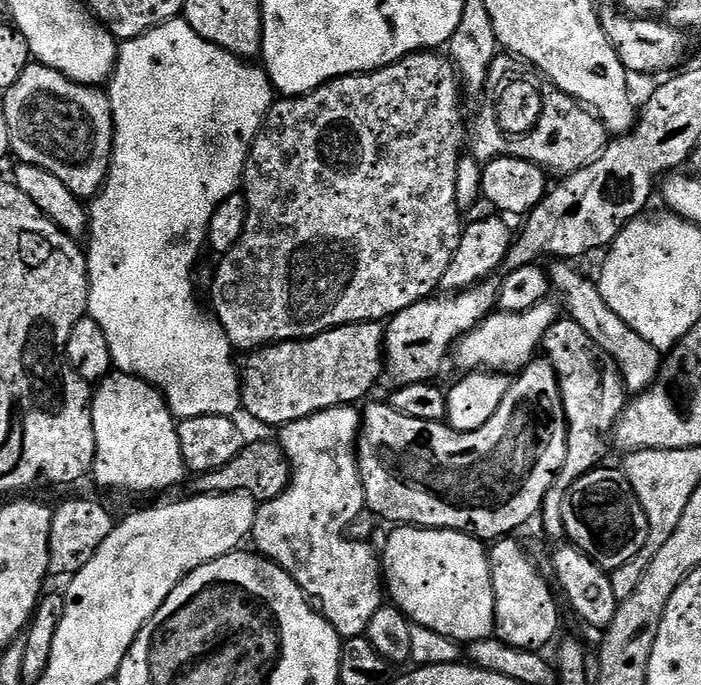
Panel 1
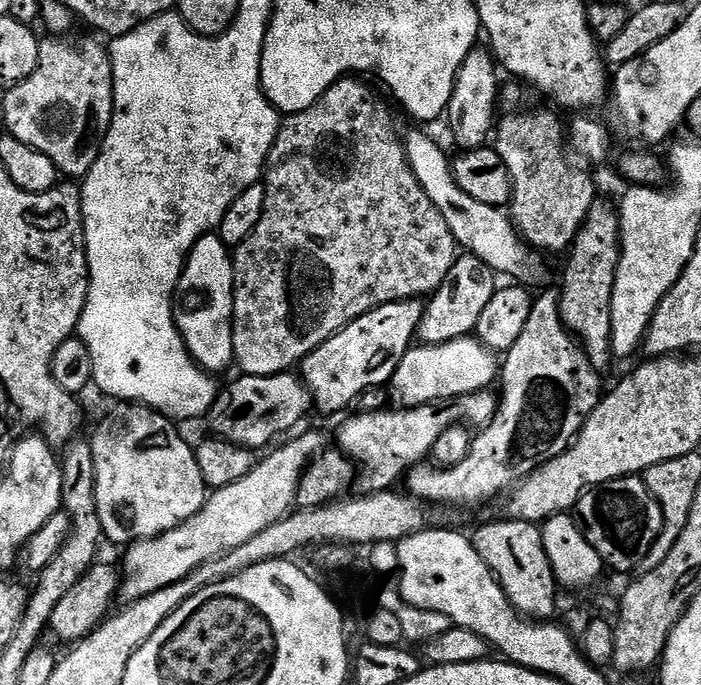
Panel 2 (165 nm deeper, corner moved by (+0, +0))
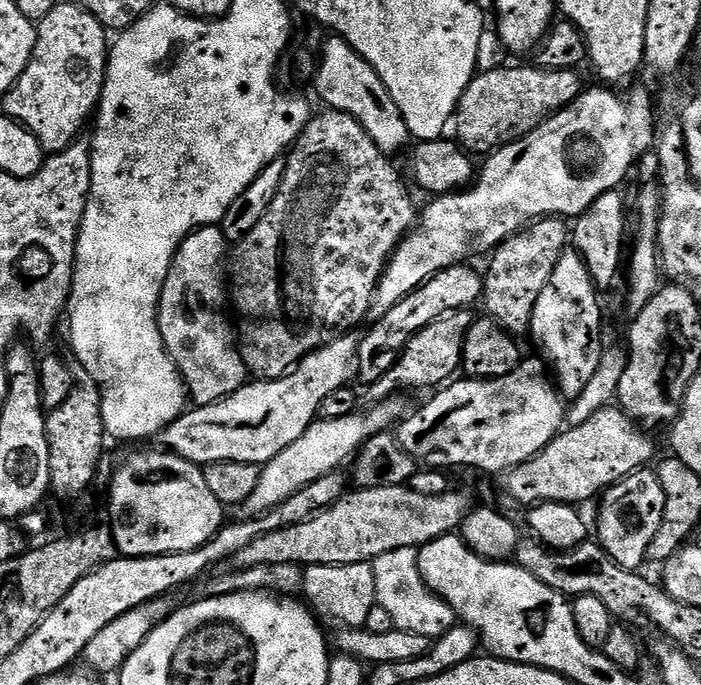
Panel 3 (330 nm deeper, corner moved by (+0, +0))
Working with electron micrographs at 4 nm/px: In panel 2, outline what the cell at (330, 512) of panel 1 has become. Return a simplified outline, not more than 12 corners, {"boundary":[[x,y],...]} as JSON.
{"boundary":[[492,390],[438,404],[360,412],[339,451],[359,491],[387,492],[457,426],[479,430]]}

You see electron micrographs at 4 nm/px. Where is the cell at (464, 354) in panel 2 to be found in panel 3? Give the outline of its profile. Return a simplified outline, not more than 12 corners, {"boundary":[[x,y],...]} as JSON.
{"boundary":[[400,400],[317,418],[261,467],[242,505],[261,516],[343,469],[367,440],[399,425]]}

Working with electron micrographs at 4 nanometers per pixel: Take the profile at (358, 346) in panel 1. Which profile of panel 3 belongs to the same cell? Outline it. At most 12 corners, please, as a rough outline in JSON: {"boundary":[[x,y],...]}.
{"boundary":[[467,263],[431,276],[363,333],[358,376],[383,378],[410,338],[471,309],[484,280]]}

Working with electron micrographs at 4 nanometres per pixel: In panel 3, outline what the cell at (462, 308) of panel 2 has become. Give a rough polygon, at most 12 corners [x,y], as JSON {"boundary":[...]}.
{"boundary":[[471,311],[423,328],[369,401],[451,381],[461,371]]}

